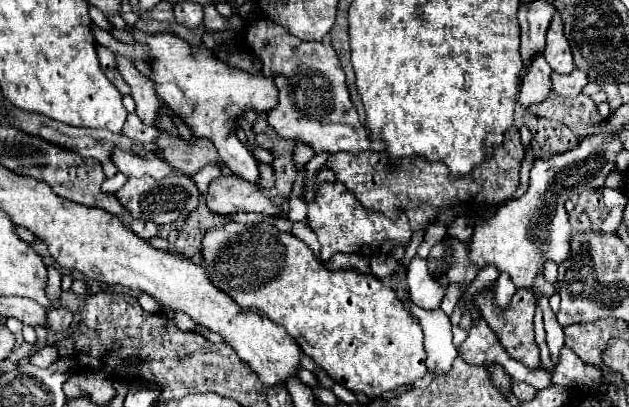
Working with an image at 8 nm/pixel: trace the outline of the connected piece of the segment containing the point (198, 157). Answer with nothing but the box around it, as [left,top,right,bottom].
[156,132,226,176]

